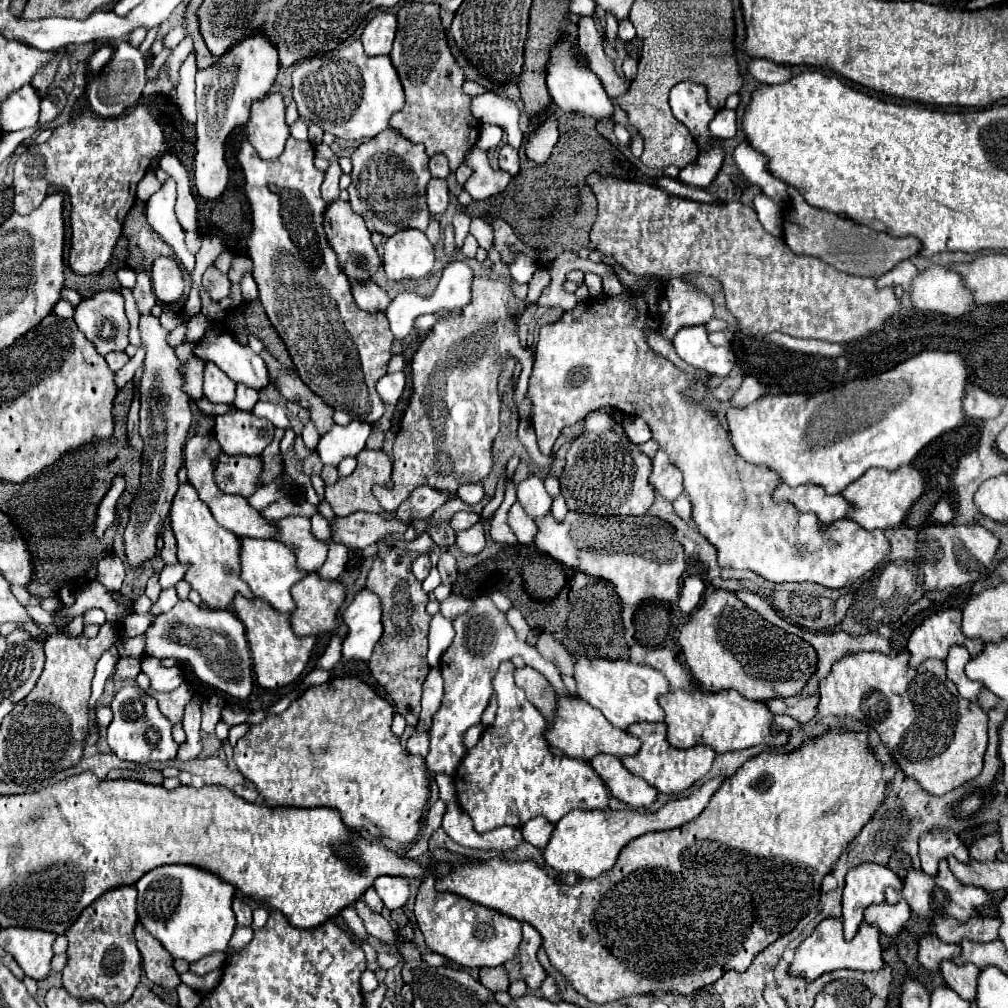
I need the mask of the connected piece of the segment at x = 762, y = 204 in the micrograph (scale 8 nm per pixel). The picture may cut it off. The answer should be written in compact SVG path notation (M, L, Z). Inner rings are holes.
M758 194L754 198L754 210L758 214L760 224L774 236L782 236L782 210L772 202L772 198L764 198L764 194Z

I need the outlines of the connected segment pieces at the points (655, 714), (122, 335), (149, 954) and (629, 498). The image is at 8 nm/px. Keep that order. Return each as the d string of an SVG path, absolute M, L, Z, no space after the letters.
M574 658L574 680L578 696L602 710L606 720L616 728L626 730L634 722L664 722L664 712L656 698L666 694L670 684L662 672L650 666L632 664L628 660Z
M102 290L94 298L82 300L74 310L74 322L102 356L128 346L130 324L120 292Z
M140 920L136 922L134 938L136 938L138 950L142 954L142 966L146 970L146 976L154 984L164 986L164 988L178 986L180 976L172 966L174 958L164 950L164 946L160 946L160 942L156 942L156 938L152 938L152 934L148 934L148 930L144 930L144 926L140 926Z
M612 428L602 434L582 432L576 436L566 452L564 472L560 476L560 490L570 510L600 514L600 516L644 516L654 504L656 492L650 484L652 460L638 450L624 434Z

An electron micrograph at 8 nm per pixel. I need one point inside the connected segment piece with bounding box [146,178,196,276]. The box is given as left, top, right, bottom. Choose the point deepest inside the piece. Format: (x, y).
(160, 209)

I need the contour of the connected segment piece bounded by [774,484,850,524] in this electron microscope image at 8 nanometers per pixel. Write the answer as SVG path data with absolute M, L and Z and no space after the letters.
M802 484L794 488L778 488L776 500L790 500L800 512L814 512L822 524L846 518L850 506L840 494L826 494L822 486Z

